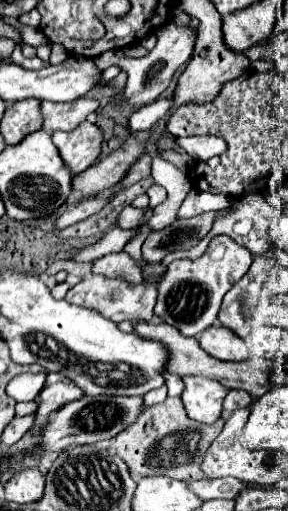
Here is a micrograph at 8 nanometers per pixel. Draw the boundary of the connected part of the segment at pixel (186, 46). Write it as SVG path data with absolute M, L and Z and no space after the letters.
M168 23L164 27L158 29L158 43L156 47L142 59L132 59L132 57L126 57L122 51L106 51L102 55L96 57L96 63L112 63L112 65L118 65L126 75L128 75L128 83L126 83L126 101L140 107L140 105L146 105L150 101L154 101L172 81L172 75L174 71L184 65L190 55L192 55L192 49L194 49L194 41L196 41L196 31L192 27L180 27L180 25L174 25L174 23Z

